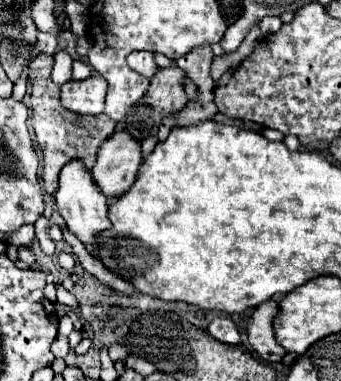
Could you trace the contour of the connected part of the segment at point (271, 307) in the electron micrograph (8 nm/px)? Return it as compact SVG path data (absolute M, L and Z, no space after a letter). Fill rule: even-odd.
M266 300L256 306L254 314L248 322L248 340L254 350L268 362L280 362L286 350L276 342L274 336L274 318L278 316L278 304L274 300Z

